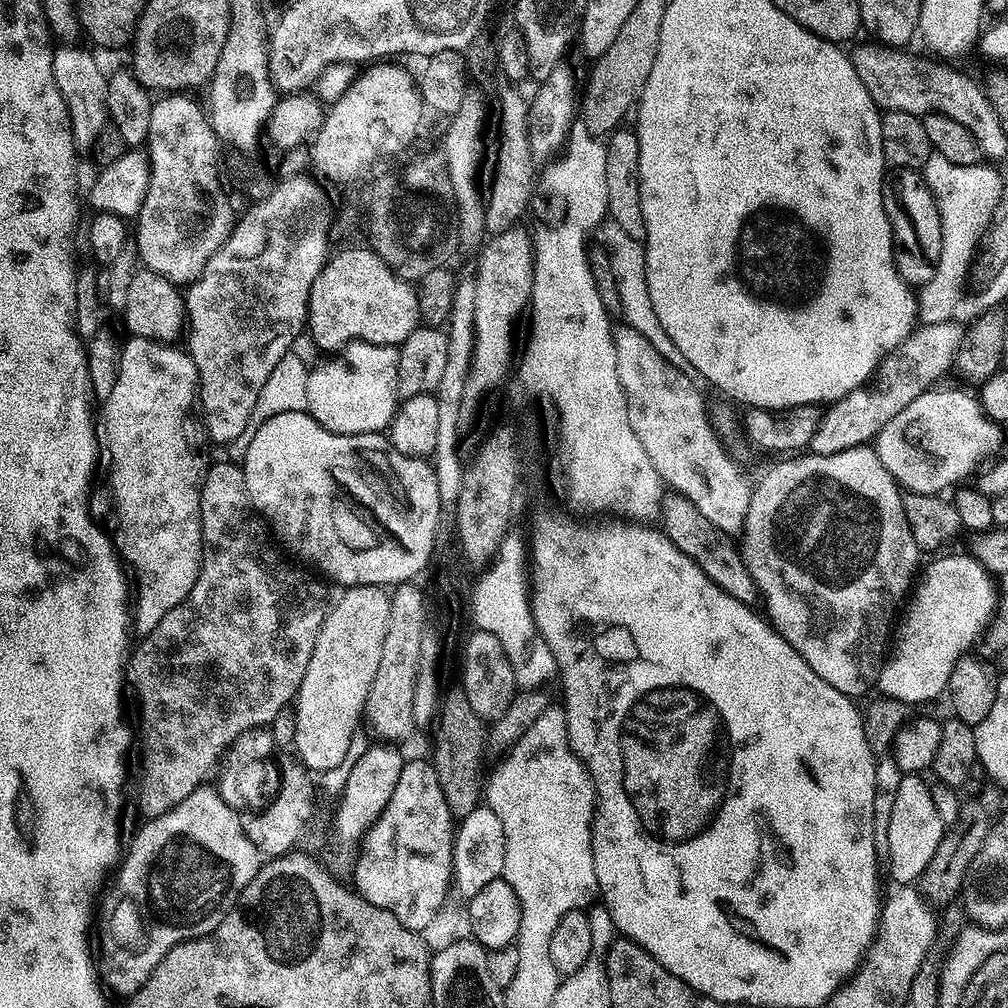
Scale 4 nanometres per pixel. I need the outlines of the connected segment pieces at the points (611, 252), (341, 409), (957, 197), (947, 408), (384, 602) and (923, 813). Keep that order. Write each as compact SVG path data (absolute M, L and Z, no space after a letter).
M605 219L604 223L596 229L594 233L595 239L600 239L599 247L604 249L610 260L610 269L614 272L615 281L618 284L619 299L622 301L619 315L622 317L623 323L629 328L633 328L642 334L661 354L666 362L672 363L677 370L690 378L690 382L697 387L698 391L707 393L710 385L706 378L702 378L702 374L698 374L698 370L694 370L694 366L690 366L690 362L686 362L682 350L678 350L678 346L674 346L674 341L670 339L670 334L666 334L666 330L662 330L662 322L658 322L658 314L654 314L654 302L650 302L650 286L646 286L646 254L641 241L630 238L630 234L626 234L626 230L622 230L622 226L618 226L618 222L612 219Z
M353 340L325 364L308 374L310 414L327 432L353 436L363 432L383 433L396 417L400 349L394 344L371 344Z
M933 154L924 164L922 175L936 198L936 205L942 218L942 254L938 258L938 266L934 270L934 278L922 285L918 292L918 320L920 324L944 324L944 318L951 315L955 307L956 294L964 294L968 280L968 267L972 264L972 254L976 250L976 242L981 241L982 233L991 222L993 210L1002 194L1004 180L988 162L974 164L955 164L946 158Z
M937 386L918 394L906 410L894 414L874 437L874 447L882 466L890 470L904 492L931 496L970 475L979 460L1000 444L1000 428L984 410L984 405L968 392Z
M371 584L370 586L358 586L357 588L345 587L341 592L344 593L337 600L335 597L331 601L328 612L324 616L322 630L318 630L318 642L314 642L314 654L310 654L310 666L306 666L306 674L302 678L300 689L296 691L294 701L294 715L296 717L296 733L293 738L294 752L299 761L312 774L319 774L338 766L338 762L342 762L346 750L350 747L350 738L354 738L354 734L361 727L366 694L370 690L370 682L374 682L374 673L378 670L378 662L382 659L382 642L386 642L386 622L390 622L390 602L392 598L387 587Z
M905 773L895 794L894 808L891 811L890 826L887 827L888 860L892 882L896 884L912 884L920 878L928 862L934 856L936 844L946 833L946 826L934 810L931 789L924 784L919 773Z

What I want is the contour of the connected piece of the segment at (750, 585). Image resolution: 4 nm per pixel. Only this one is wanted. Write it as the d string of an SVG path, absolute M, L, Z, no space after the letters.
M670 494L661 504L660 526L665 536L674 542L688 558L695 562L710 579L730 598L738 598L738 602L752 606L761 599L754 578L750 578L750 570L744 564L741 549L729 533L718 530L714 522L704 518L698 508L684 496Z

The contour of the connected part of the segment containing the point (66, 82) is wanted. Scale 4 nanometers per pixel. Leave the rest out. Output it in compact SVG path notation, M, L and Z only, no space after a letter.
M78 44L59 45L52 53L52 69L55 82L66 103L68 125L75 138L77 149L85 149L109 121L107 73L103 72L97 60L86 50L78 47Z

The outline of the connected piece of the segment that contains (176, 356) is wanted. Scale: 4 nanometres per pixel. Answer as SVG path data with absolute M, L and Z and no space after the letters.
M132 336L128 341L123 342L119 349L119 364L117 366L117 381L114 384L114 390L110 396L102 403L104 410L104 428L102 424L102 444L108 447L108 484L110 497L114 509L114 519L116 518L116 536L114 532L114 548L118 553L119 559L136 575L136 584L134 580L134 611L131 613L130 620L134 625L134 632L137 637L143 638L174 610L174 606L183 603L186 594L194 590L194 582L198 582L198 570L200 569L200 560L204 557L204 543L202 542L202 530L200 529L200 491L204 481L206 471L206 459L204 460L204 444L202 439L202 428L198 423L198 416L192 413L192 404L198 400L198 381L196 378L196 367L189 358L187 351L183 347L173 346L168 342L159 340L147 340L141 336Z

